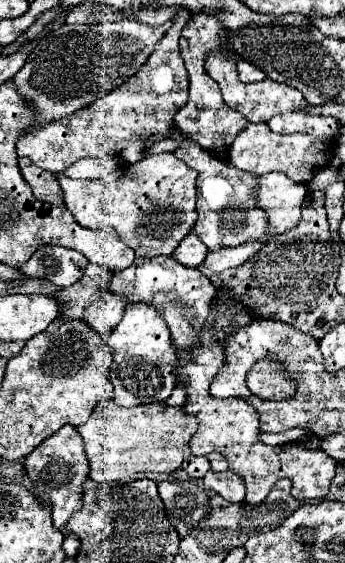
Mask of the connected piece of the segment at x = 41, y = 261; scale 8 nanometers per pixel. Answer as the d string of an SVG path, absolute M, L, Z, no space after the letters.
M44 245L28 259L28 263L24 263L24 267L20 267L20 271L32 279L48 279L58 287L68 287L82 277L86 265L88 261L78 251Z

